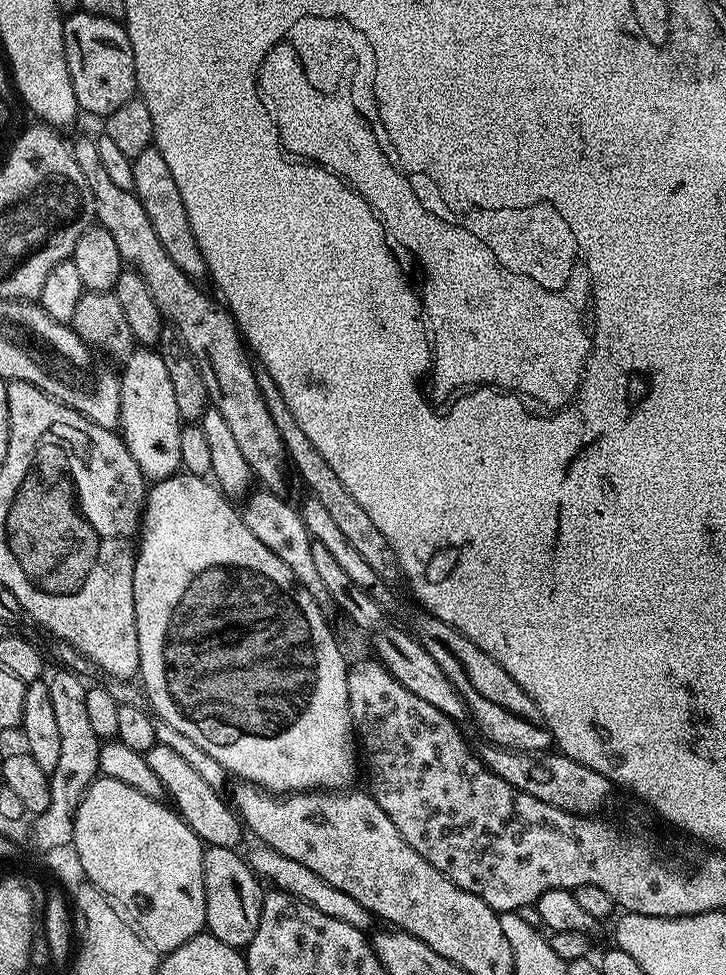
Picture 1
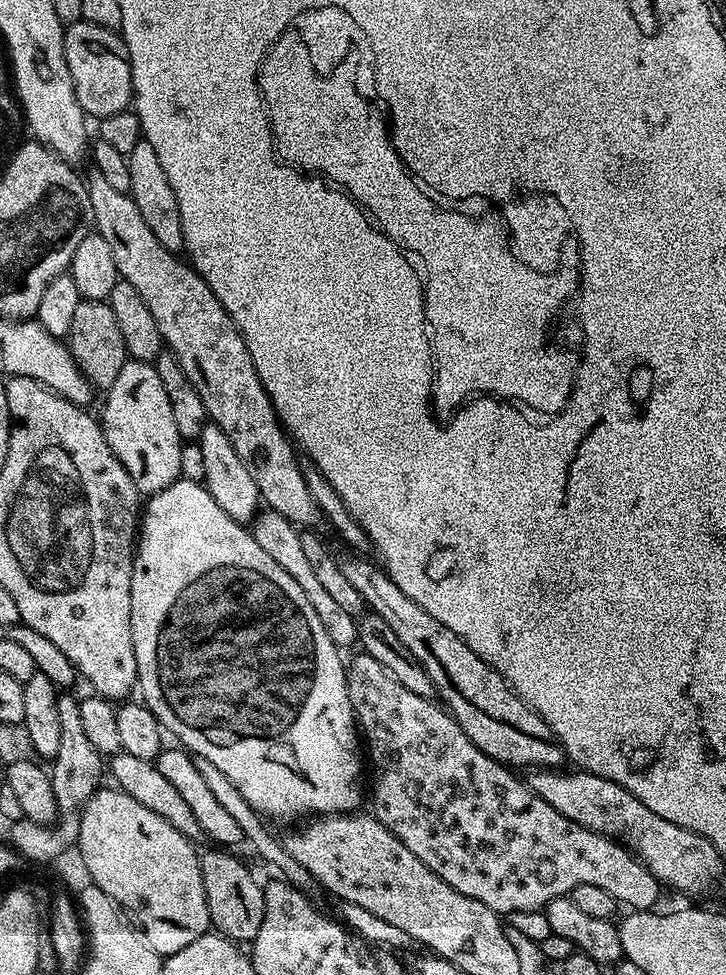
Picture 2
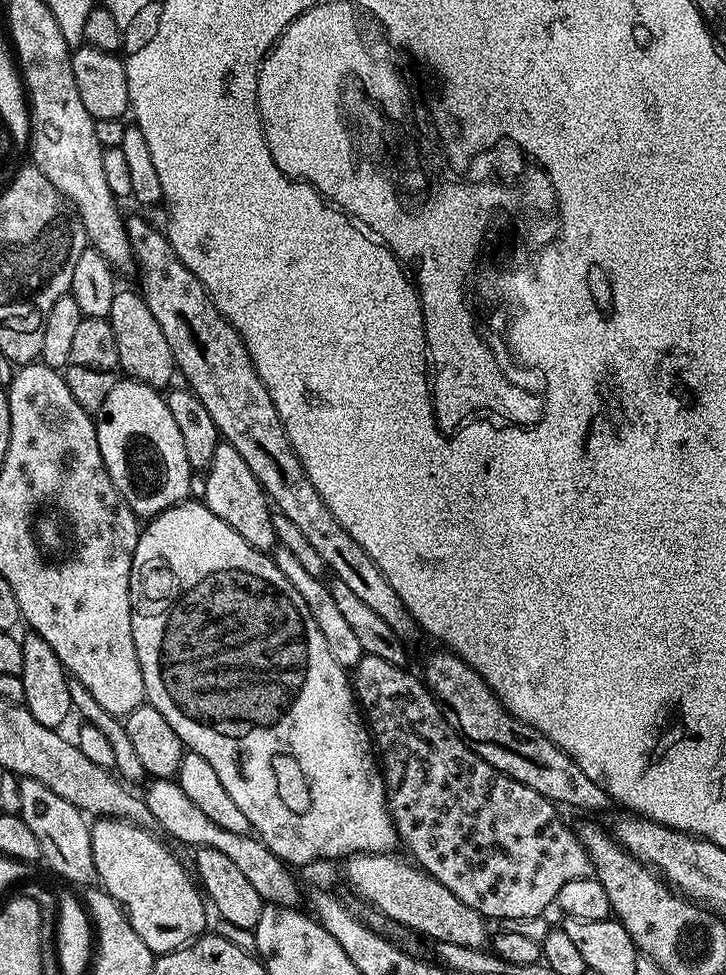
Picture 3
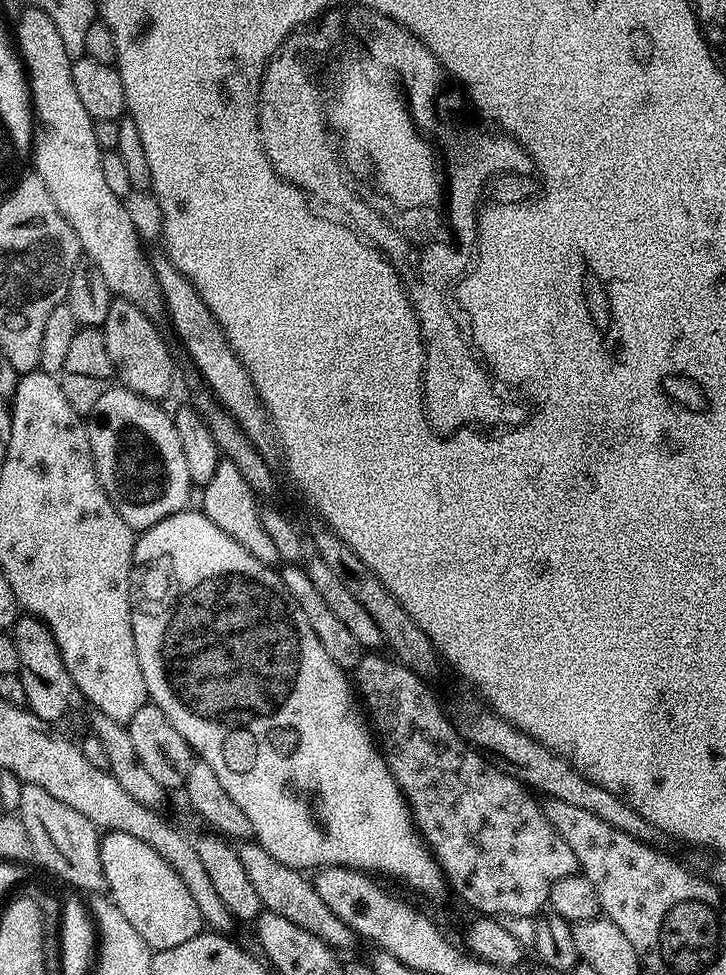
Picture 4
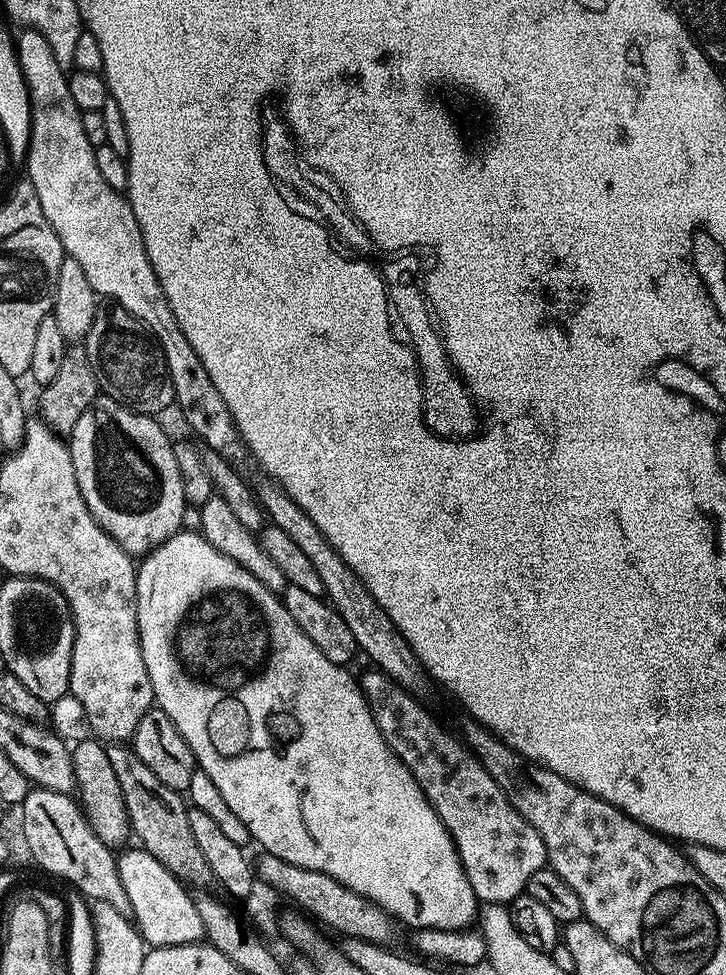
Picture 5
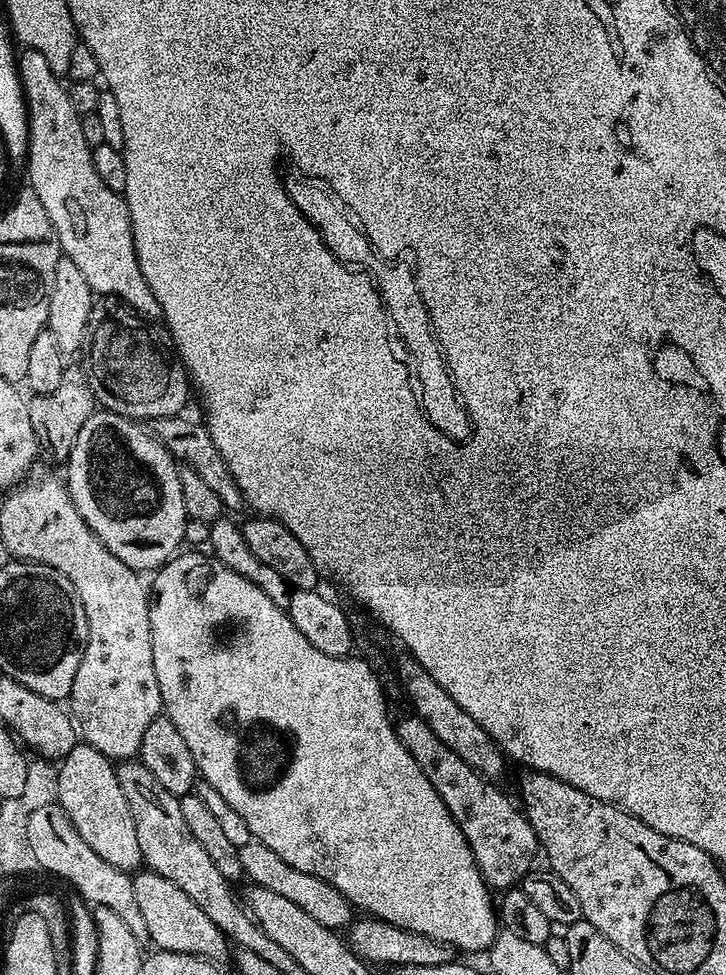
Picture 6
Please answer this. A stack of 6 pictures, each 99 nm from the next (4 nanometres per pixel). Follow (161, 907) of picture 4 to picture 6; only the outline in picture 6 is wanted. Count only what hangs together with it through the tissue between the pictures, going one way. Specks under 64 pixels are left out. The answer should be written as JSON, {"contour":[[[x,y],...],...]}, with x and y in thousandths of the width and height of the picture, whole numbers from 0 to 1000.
{"contour":[[[205,892],[194,893],[183,902],[185,921],[190,921],[190,933],[201,942],[204,964],[215,967],[216,973],[229,976],[260,976],[277,983],[303,983],[309,976],[311,961],[240,905],[231,904]]]}

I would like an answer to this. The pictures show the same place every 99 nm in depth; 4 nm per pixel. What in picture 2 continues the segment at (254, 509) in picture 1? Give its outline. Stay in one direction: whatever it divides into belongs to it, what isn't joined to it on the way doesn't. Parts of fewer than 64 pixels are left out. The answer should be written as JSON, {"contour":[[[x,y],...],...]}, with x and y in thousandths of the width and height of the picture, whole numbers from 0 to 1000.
{"contour":[[[364,523],[347,535],[344,545],[347,551],[355,556],[355,560],[361,560],[361,564],[366,564],[366,568],[372,568],[372,572],[377,572],[377,576],[383,576],[383,581],[388,581],[388,585],[394,585],[394,589],[399,589],[399,593],[405,593],[410,601],[416,601],[416,609],[427,613],[427,622],[433,622],[433,630],[438,630],[444,642],[449,642],[449,650],[455,650],[455,658],[460,658],[460,663],[470,667],[485,664],[489,666],[493,661],[492,633],[477,630],[477,625],[438,597],[427,575],[416,564],[416,552],[409,538],[388,531],[386,525]]]}

